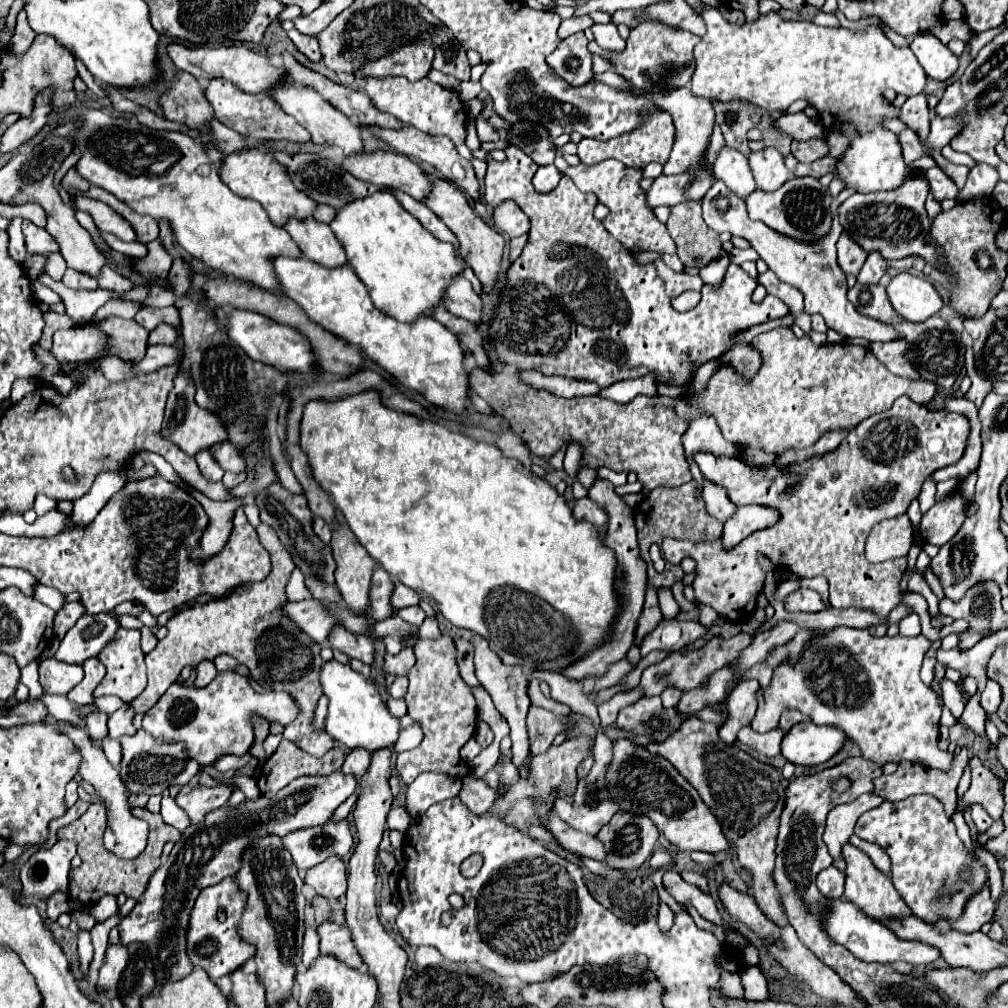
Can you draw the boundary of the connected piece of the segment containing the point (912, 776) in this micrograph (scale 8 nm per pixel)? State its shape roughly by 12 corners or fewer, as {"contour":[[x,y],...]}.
{"contour":[[968,751],[954,757],[950,771],[900,763],[880,777],[874,793],[906,799],[928,793],[946,815],[958,809],[956,787]]}

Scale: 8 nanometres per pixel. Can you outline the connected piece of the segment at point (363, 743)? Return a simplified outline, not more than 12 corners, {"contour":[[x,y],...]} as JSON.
{"contour":[[336,659],[320,669],[324,731],[346,749],[398,739],[376,687]]}

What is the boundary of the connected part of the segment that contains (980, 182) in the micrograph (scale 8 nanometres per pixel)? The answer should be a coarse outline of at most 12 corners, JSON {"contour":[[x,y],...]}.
{"contour":[[976,165],[958,201],[982,199],[994,191],[998,173]]}

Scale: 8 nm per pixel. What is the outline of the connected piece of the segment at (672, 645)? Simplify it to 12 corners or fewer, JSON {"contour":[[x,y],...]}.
{"contour":[[664,619],[642,643],[654,649],[678,651],[710,633],[698,621]]}

